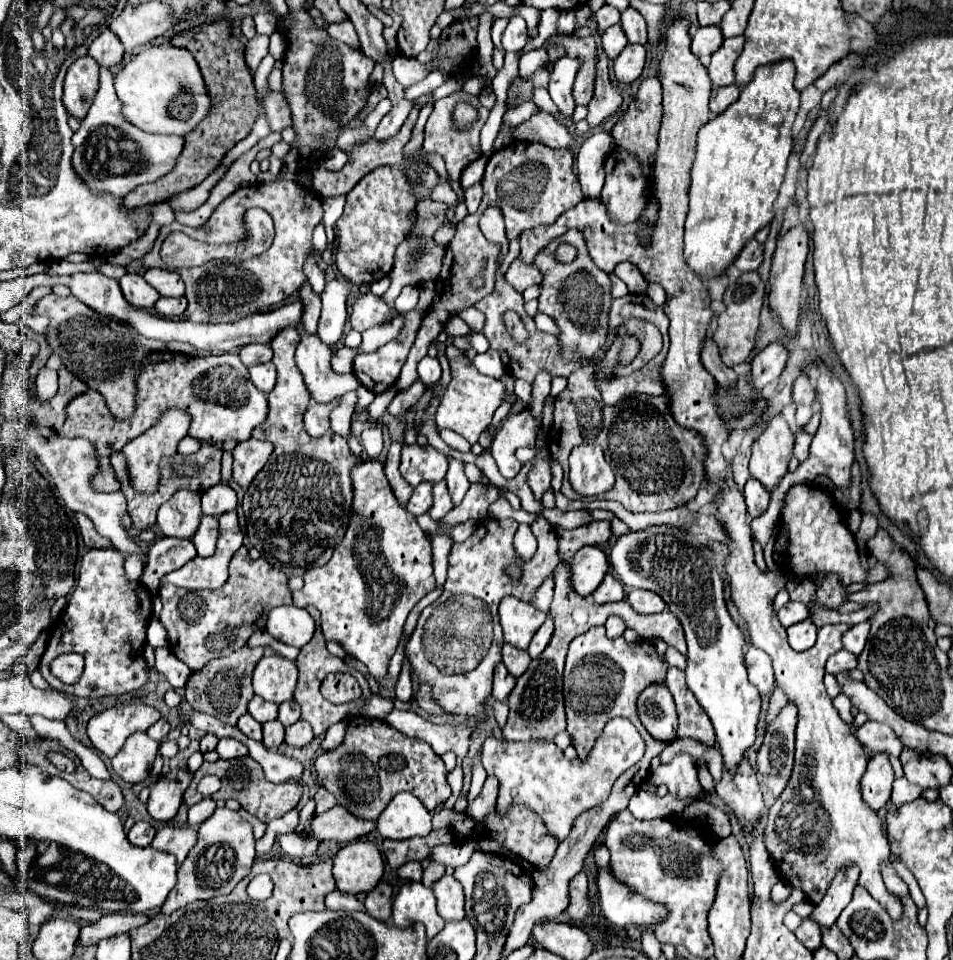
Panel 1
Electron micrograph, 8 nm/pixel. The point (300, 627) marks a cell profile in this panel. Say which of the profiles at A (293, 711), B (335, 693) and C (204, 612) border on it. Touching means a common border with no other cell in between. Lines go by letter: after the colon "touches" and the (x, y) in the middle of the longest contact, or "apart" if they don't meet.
A: apart
B: apart
C: touches (272, 609)

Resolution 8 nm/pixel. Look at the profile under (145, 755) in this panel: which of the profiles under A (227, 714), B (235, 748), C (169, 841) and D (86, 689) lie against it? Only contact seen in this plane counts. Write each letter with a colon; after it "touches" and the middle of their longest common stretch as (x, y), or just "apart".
A: apart
B: apart
C: apart
D: apart

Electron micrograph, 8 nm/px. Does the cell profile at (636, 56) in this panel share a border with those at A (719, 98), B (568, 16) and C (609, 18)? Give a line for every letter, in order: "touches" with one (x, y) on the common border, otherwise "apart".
A: apart
B: apart
C: apart

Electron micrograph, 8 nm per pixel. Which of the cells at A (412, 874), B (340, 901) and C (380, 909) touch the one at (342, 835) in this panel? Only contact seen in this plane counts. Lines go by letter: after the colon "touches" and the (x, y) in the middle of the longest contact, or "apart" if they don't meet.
A: apart
B: apart
C: apart

